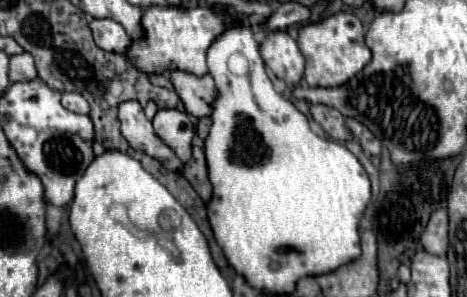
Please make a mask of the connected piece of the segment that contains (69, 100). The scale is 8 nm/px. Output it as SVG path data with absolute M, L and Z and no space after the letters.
M63 93L63 107L75 113L89 113L89 103L81 93Z

